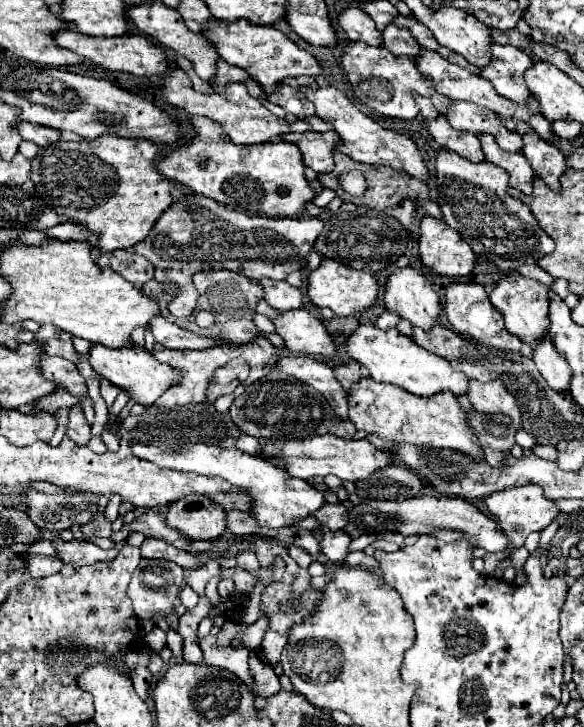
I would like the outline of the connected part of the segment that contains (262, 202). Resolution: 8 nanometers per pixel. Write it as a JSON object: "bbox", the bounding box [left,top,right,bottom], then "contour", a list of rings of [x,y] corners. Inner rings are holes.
{"bbox":[159,118,317,218],"contour":[[[209,118],[193,120],[195,140],[179,144],[159,162],[159,170],[169,180],[185,184],[195,194],[213,198],[215,202],[267,218],[301,218],[305,206],[315,200],[317,192],[305,178],[301,152],[291,142],[267,142],[267,146],[233,144],[219,124]]]}

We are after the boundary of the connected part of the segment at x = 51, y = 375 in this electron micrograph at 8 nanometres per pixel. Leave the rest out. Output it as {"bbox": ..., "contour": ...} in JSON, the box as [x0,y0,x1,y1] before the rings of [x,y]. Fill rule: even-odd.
{"bbox":[41,356,87,398],"contour":[[[43,356],[41,358],[41,374],[47,380],[55,380],[59,382],[63,388],[67,388],[73,396],[81,398],[87,396],[87,386],[85,386],[85,378],[77,372],[77,366],[65,358],[59,356]]]}

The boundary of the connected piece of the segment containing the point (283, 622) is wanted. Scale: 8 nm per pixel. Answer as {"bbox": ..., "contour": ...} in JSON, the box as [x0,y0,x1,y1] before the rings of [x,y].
{"bbox":[261,556,319,634],"contour":[[[285,556],[287,568],[285,574],[279,582],[273,582],[267,586],[267,590],[263,590],[261,596],[261,610],[263,616],[269,616],[271,620],[271,630],[277,630],[279,634],[287,634],[287,626],[295,626],[299,622],[303,622],[303,614],[307,614],[307,610],[311,610],[311,606],[315,606],[315,598],[319,598],[319,590],[313,590],[309,586],[309,572],[299,568],[289,556]]]}

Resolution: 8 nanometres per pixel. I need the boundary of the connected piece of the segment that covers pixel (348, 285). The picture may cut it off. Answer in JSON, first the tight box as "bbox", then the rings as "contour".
{"bbox":[307,258,379,316],"contour":[[[325,258],[321,266],[309,274],[307,280],[307,294],[311,302],[319,308],[331,308],[337,316],[351,316],[355,312],[371,308],[377,302],[377,292],[379,292],[379,284],[373,272],[355,270],[331,258]]]}

